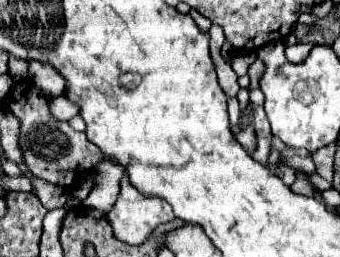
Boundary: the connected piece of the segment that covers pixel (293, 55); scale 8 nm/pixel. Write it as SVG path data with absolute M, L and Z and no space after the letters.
M292 45L285 48L285 55L289 62L300 63L308 56L310 51L311 50L299 50L299 45Z

